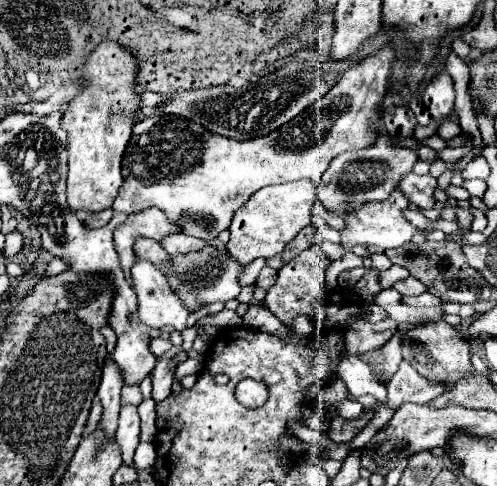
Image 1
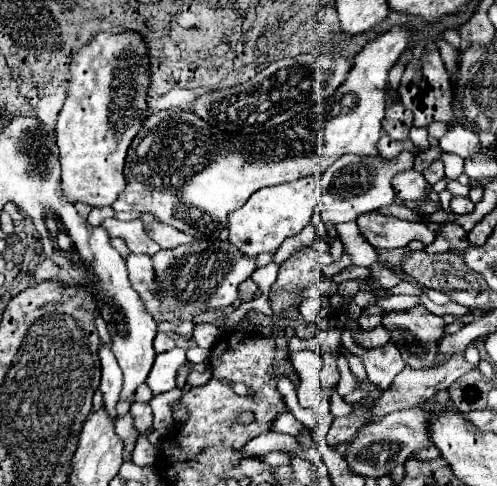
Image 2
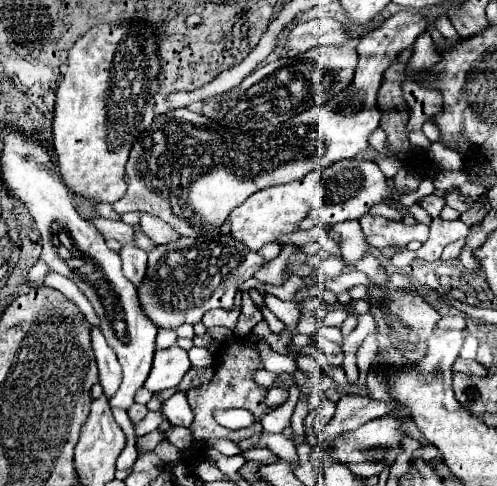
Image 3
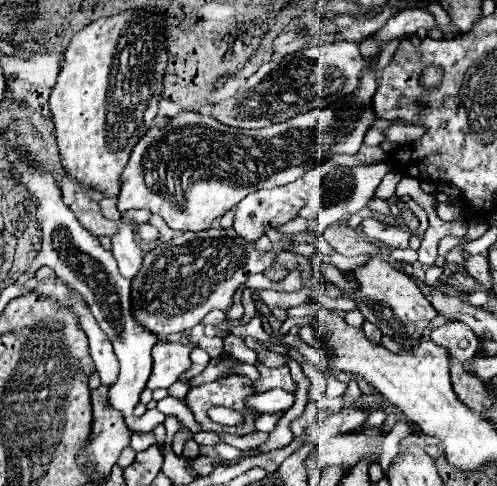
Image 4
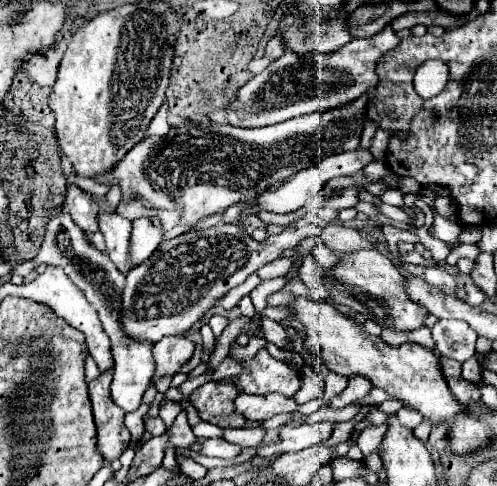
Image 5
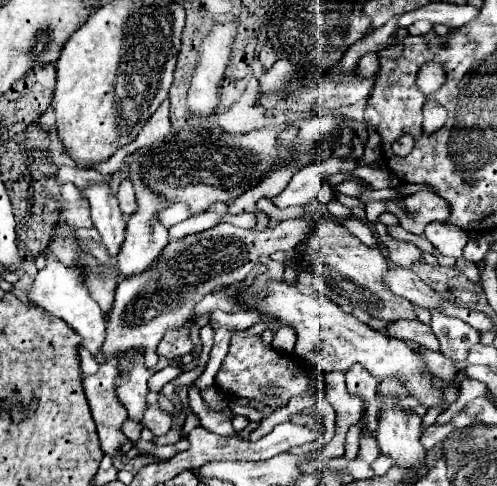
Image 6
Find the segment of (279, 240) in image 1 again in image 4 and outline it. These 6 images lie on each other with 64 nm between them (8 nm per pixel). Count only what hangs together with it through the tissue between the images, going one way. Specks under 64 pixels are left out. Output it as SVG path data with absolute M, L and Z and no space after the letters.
M362 146L356 154L342 154L342 156L334 156L330 158L328 162L320 164L318 168L312 168L308 170L302 178L298 178L296 182L292 184L286 184L286 186L278 186L278 188L272 188L272 190L258 190L258 192L252 192L248 194L236 208L234 208L234 230L238 236L242 236L244 240L248 242L256 242L260 236L266 234L266 230L270 228L278 228L290 220L294 220L298 216L298 212L308 204L308 200L312 198L314 192L320 190L320 180L326 172L334 170L336 166L340 164L348 164L348 166L356 166L356 164L372 164L372 162L384 162L386 160L386 152L376 146L376 148L370 148L370 146Z

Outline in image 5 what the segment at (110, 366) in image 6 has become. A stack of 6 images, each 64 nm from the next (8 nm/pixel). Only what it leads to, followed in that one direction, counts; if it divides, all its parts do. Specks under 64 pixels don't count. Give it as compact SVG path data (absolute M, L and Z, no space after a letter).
M106 372L88 384L96 420L96 448L108 462L120 458L130 444L130 432L124 426L124 412L110 398L110 382L112 374Z

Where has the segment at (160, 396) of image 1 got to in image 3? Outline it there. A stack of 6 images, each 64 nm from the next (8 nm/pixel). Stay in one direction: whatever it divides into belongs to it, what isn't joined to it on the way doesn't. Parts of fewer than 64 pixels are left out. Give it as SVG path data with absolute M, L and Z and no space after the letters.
M172 346L166 350L156 350L154 364L150 370L150 376L146 380L146 388L150 392L160 392L168 388L176 388L182 380L182 376L188 372L190 360L186 350Z

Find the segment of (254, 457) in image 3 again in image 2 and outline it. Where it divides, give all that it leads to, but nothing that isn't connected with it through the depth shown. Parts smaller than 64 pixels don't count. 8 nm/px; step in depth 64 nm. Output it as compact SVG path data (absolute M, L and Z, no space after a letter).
M271 452L266 455L259 456L259 458L270 466L285 466L291 464L289 456L283 452Z

